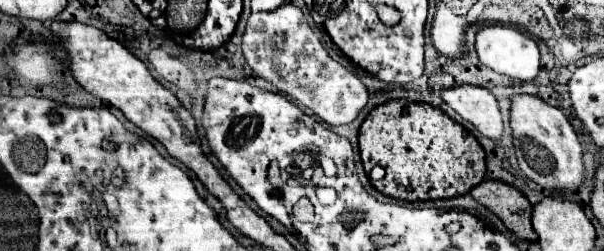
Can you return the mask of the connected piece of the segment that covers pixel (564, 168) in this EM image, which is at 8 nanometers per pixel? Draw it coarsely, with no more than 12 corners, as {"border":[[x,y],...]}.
{"border":[[511,97],[521,171],[543,189],[579,189],[581,143],[567,115]]}

